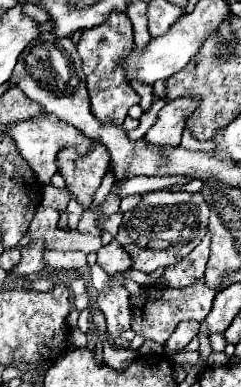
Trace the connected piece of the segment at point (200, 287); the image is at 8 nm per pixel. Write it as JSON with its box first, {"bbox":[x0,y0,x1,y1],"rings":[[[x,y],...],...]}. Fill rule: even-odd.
{"bbox":[131,280,215,344],"rings":[[[203,280],[187,286],[187,288],[141,288],[141,294],[137,298],[131,298],[131,328],[135,334],[143,336],[145,340],[153,340],[159,344],[165,344],[169,334],[177,328],[183,320],[205,320],[211,312],[211,304],[215,298],[215,290],[209,288]]]}

